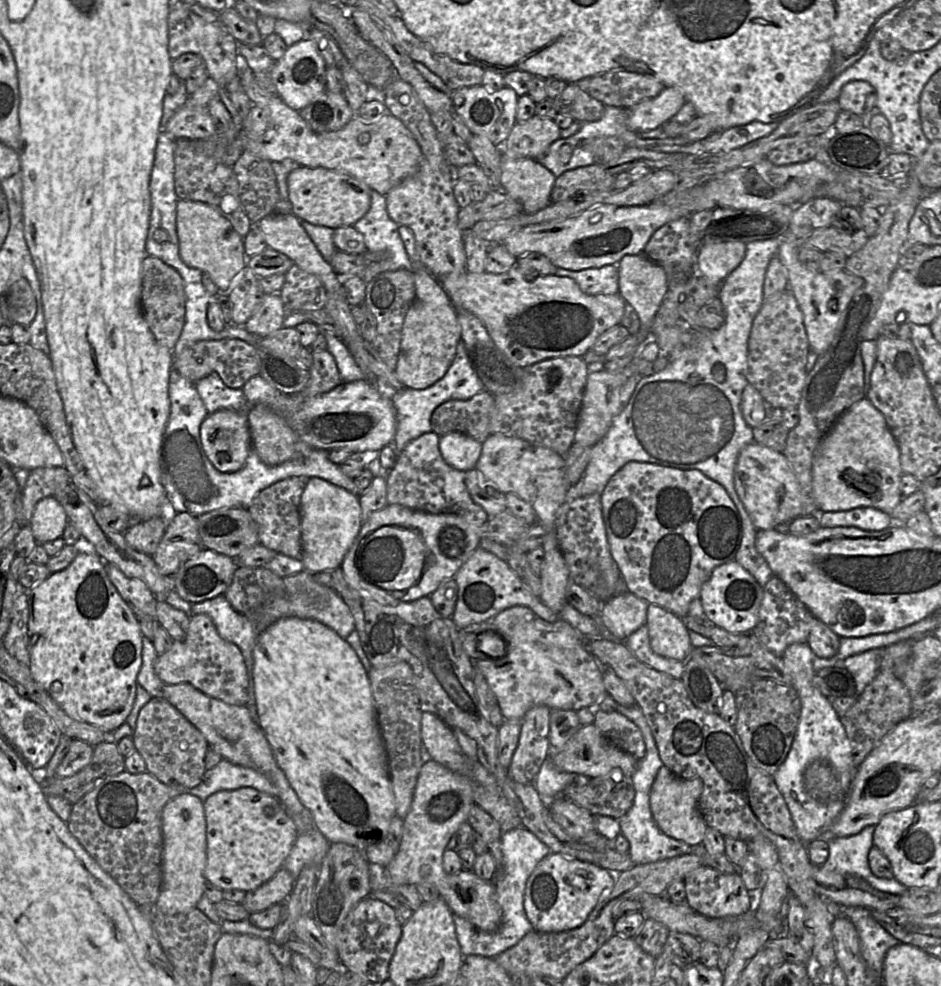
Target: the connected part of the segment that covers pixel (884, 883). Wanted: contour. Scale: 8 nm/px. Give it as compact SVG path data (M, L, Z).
M874 825L864 827L858 834L831 838L828 843L828 858L821 865L823 872L854 874L865 879L882 892L901 895L907 887L895 878L876 877L870 870L868 853L873 846Z

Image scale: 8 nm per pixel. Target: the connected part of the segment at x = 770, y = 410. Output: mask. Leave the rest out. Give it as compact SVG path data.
M748 384L742 393L741 410L746 423L754 428L781 423L783 410L767 402L758 390Z

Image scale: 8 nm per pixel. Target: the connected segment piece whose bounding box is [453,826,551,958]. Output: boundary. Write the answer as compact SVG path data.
M524 826L504 832L502 834L501 848L503 873L493 880L497 900L502 909L501 925L496 931L486 932L476 928L467 919L453 914L456 936L463 957L478 955L495 958L500 953L516 945L533 929L524 909L526 883L537 864L551 851L534 833Z

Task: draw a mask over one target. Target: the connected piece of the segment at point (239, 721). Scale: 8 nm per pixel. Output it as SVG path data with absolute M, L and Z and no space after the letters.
M189 683L164 684L161 695L172 704L205 737L209 748L217 751L223 759L234 764L252 768L267 776L278 789L278 799L288 813L307 813L285 774L278 767L270 745L254 721L247 705L230 705L210 697Z

